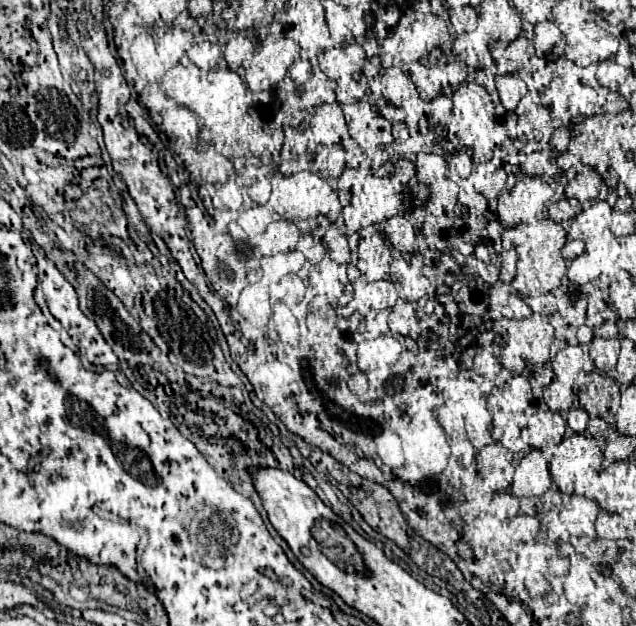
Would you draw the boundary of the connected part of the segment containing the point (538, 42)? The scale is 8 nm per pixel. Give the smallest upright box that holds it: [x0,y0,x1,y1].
[533,22,565,55]

